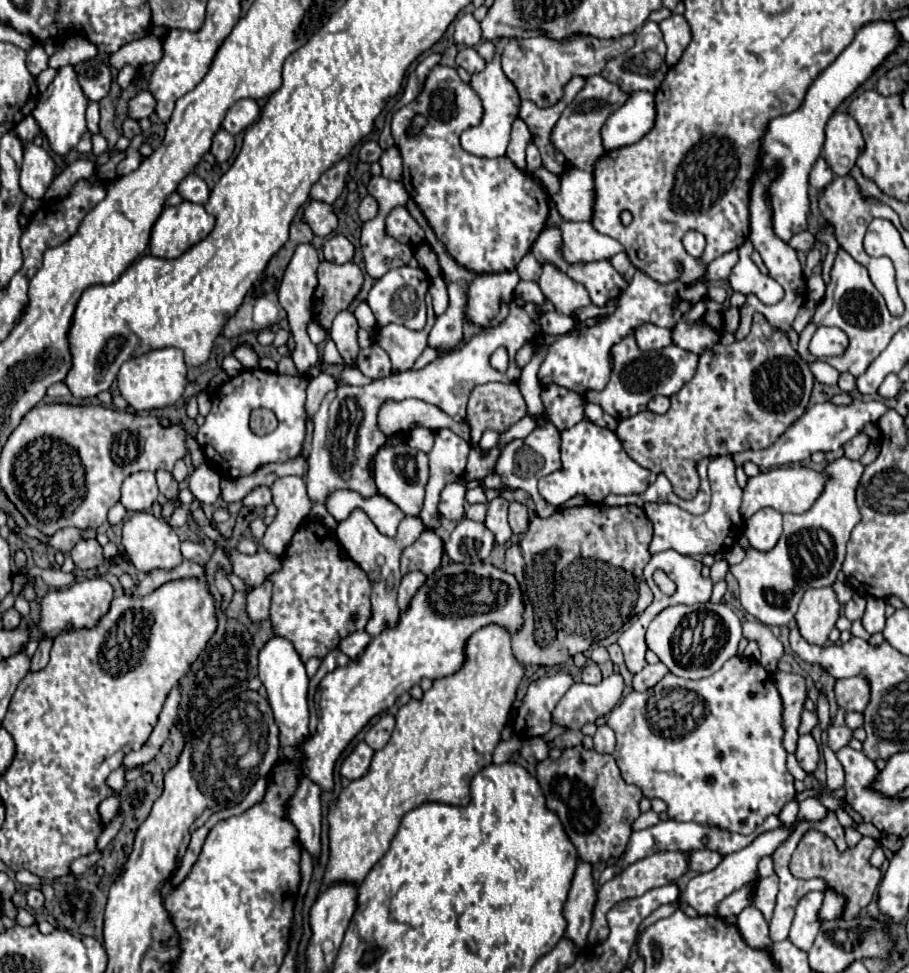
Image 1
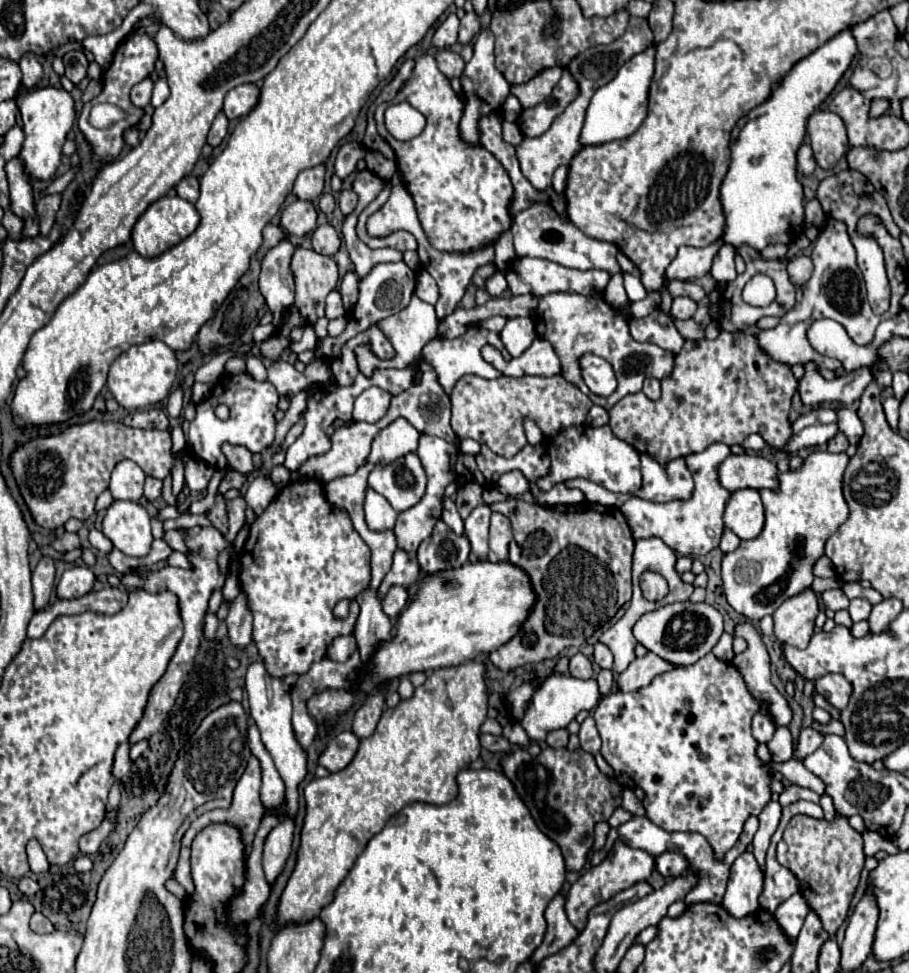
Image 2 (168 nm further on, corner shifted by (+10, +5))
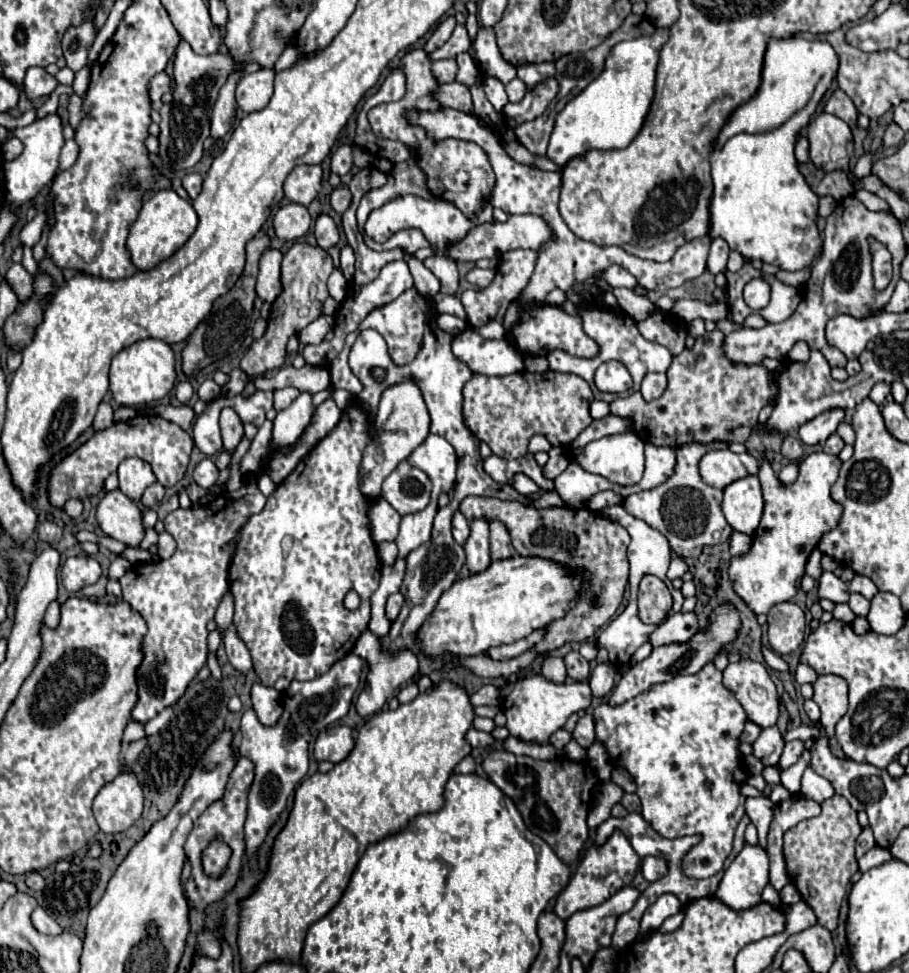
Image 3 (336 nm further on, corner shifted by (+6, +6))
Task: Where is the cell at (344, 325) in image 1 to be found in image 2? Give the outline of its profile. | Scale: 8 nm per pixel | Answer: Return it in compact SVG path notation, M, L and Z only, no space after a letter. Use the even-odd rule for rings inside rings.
M330 292L328 298L326 298L326 318L328 320L336 320L344 316L344 308L342 308L342 298L340 298L340 292Z

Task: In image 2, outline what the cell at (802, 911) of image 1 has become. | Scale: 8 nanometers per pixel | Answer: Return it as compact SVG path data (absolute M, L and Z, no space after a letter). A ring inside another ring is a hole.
M794 894L790 896L786 902L780 904L780 908L774 912L776 922L780 924L782 932L786 934L786 938L790 942L796 942L800 930L802 930L802 922L806 920L806 914L810 912L810 906L806 902L806 898L802 898L802 894Z

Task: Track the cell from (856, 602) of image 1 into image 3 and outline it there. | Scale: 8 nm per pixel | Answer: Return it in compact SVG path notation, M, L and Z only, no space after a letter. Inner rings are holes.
M822 571L818 579L818 595L834 603L846 603L850 597L850 591L848 591L848 585L840 577L836 577L830 571Z

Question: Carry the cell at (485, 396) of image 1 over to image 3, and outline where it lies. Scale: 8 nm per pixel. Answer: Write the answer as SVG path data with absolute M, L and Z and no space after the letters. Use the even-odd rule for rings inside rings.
M556 371L546 373L512 373L504 377L488 377L488 375L472 375L472 379L464 385L464 419L468 429L484 441L494 455L504 459L518 459L528 453L528 441L532 435L544 435L556 447L568 447L580 431L584 431L590 423L590 403L594 401L590 385L578 375L566 375Z

